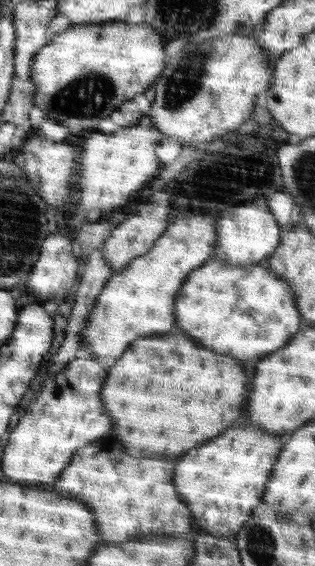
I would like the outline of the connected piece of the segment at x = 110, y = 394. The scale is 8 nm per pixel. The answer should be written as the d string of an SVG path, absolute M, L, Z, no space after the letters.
M176 328L164 335L147 336L132 342L126 353L112 363L106 382L103 383L102 400L104 409L111 415L110 433L113 437L117 437L120 443L124 443L123 449L128 455L177 459L188 450L202 446L210 439L219 437L232 425L239 423L238 417L242 417L240 413L228 413L228 411L242 411L240 407L246 403L248 394L248 379L236 359L214 355L204 347L192 345L190 337Z

